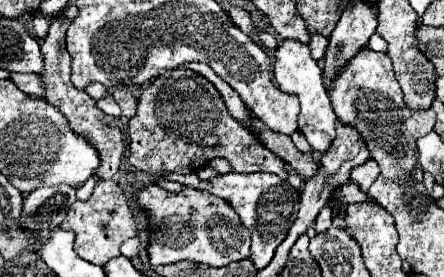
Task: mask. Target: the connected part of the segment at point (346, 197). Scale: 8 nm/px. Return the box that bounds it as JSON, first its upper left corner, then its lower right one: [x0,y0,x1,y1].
[335,182,372,207]

